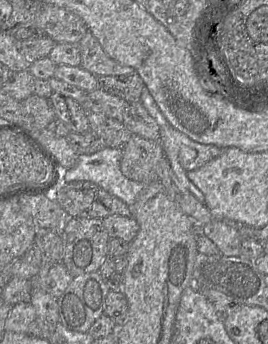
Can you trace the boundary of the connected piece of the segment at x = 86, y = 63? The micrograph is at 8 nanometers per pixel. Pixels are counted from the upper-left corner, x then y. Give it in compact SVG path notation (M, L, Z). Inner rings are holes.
M88 31L78 42L81 53L81 67L97 77L133 75L136 70L120 64L103 50L97 38Z

